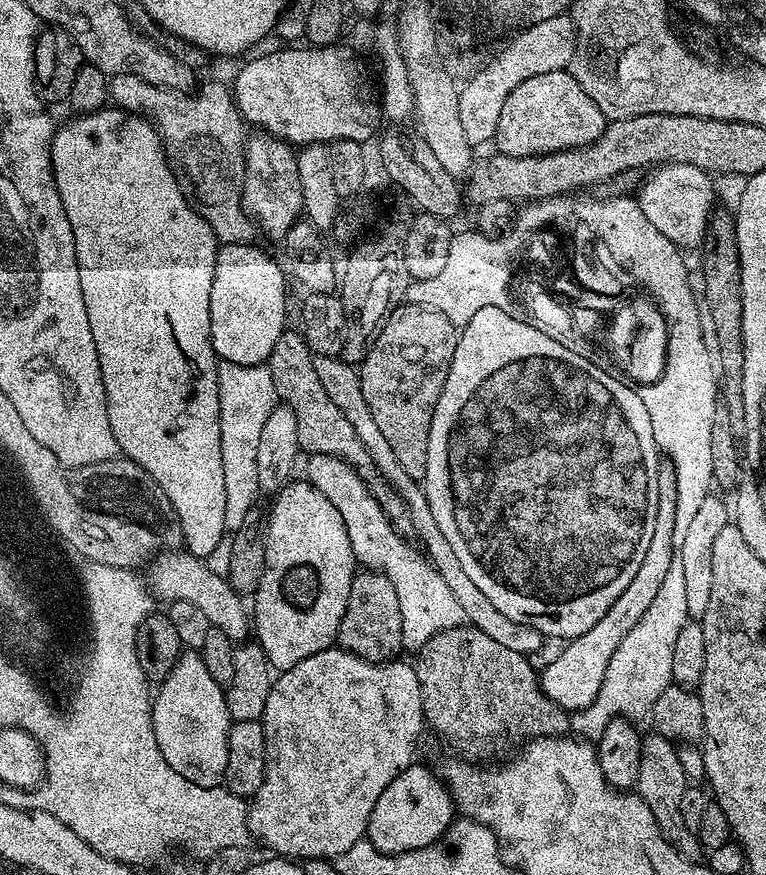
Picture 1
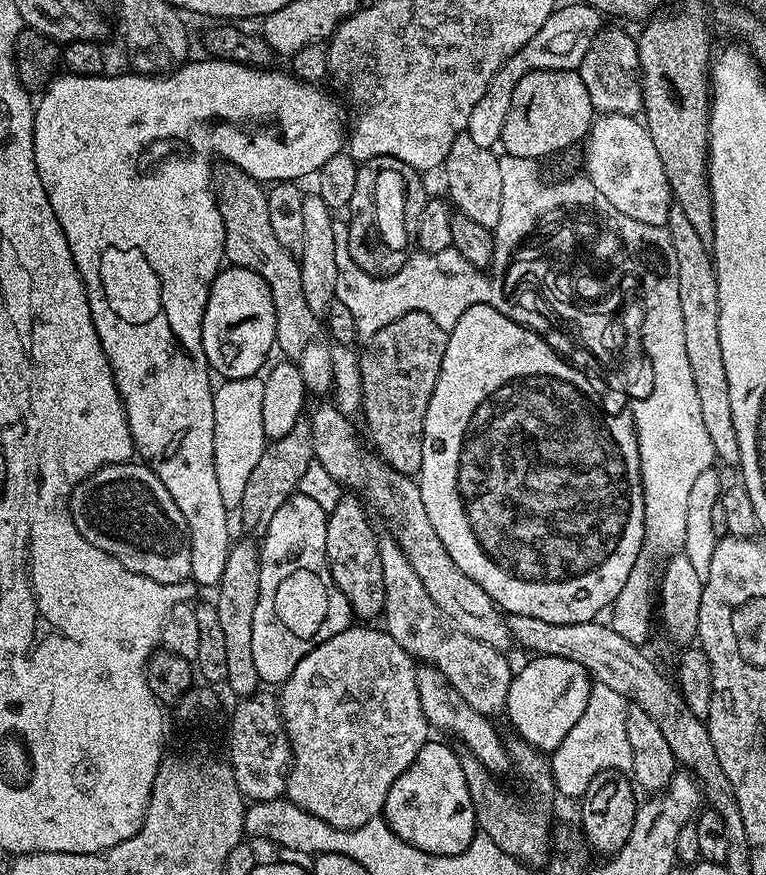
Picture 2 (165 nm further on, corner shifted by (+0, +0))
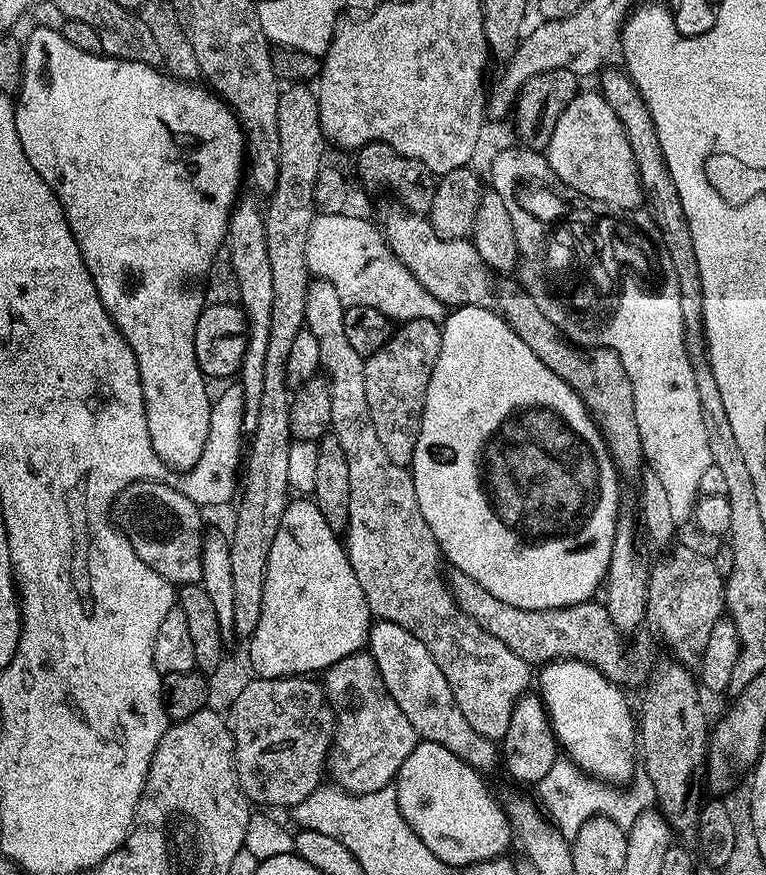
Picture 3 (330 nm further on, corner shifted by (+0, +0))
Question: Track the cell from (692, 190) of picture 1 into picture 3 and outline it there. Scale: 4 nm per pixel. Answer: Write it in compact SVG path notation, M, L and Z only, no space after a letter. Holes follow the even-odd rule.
M577 91L566 110L562 110L558 126L554 126L546 155L556 177L578 194L589 196L613 210L641 207L644 191L640 188L634 150L630 150L630 142L626 142L618 114L610 110L610 102L606 102L599 91Z

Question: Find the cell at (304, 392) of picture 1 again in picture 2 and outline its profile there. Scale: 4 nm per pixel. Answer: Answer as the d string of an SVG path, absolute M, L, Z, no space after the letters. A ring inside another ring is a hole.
M327 403L318 405L310 417L315 463L320 464L322 470L326 470L326 474L330 474L330 478L334 478L341 486L348 487L349 484L352 487L349 489L359 493L363 503L384 519L388 527L385 528L387 535L406 554L410 566L414 566L414 574L418 574L422 586L426 586L426 594L430 594L434 606L438 606L452 627L470 638L478 638L478 642L486 642L486 646L491 648L508 650L508 647L513 647L508 616L492 601L490 594L486 594L478 582L466 578L466 574L462 574L462 570L458 570L458 566L446 554L446 546L442 546L442 538L438 538L426 514L419 483L413 477L394 470L367 447L364 449L356 437L353 421L343 416L335 403Z

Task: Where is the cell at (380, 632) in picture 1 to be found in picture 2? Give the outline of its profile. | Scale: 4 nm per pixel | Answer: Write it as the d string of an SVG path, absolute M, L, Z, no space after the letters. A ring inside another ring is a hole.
M356 494L341 495L338 506L328 513L326 522L326 558L334 582L352 607L353 617L368 622L371 616L379 617L384 611L382 586L382 558L378 554L378 532L368 521L369 513Z

